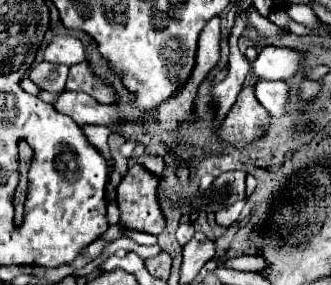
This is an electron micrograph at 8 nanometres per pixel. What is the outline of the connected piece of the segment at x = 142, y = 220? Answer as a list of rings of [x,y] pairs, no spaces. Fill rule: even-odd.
[[[134,165],[124,175],[116,189],[120,207],[120,225],[128,231],[142,231],[158,235],[164,231],[164,217],[158,207],[160,177],[148,173],[144,167]]]

